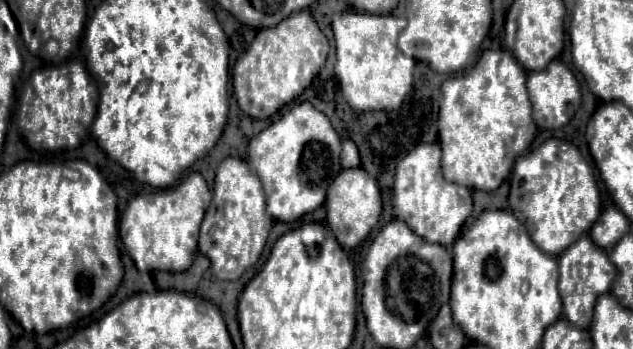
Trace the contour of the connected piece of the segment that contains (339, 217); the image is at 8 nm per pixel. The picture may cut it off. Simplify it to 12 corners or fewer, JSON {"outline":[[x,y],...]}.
{"outline":[[343,170],[327,190],[326,222],[347,250],[379,222],[377,180]]}

